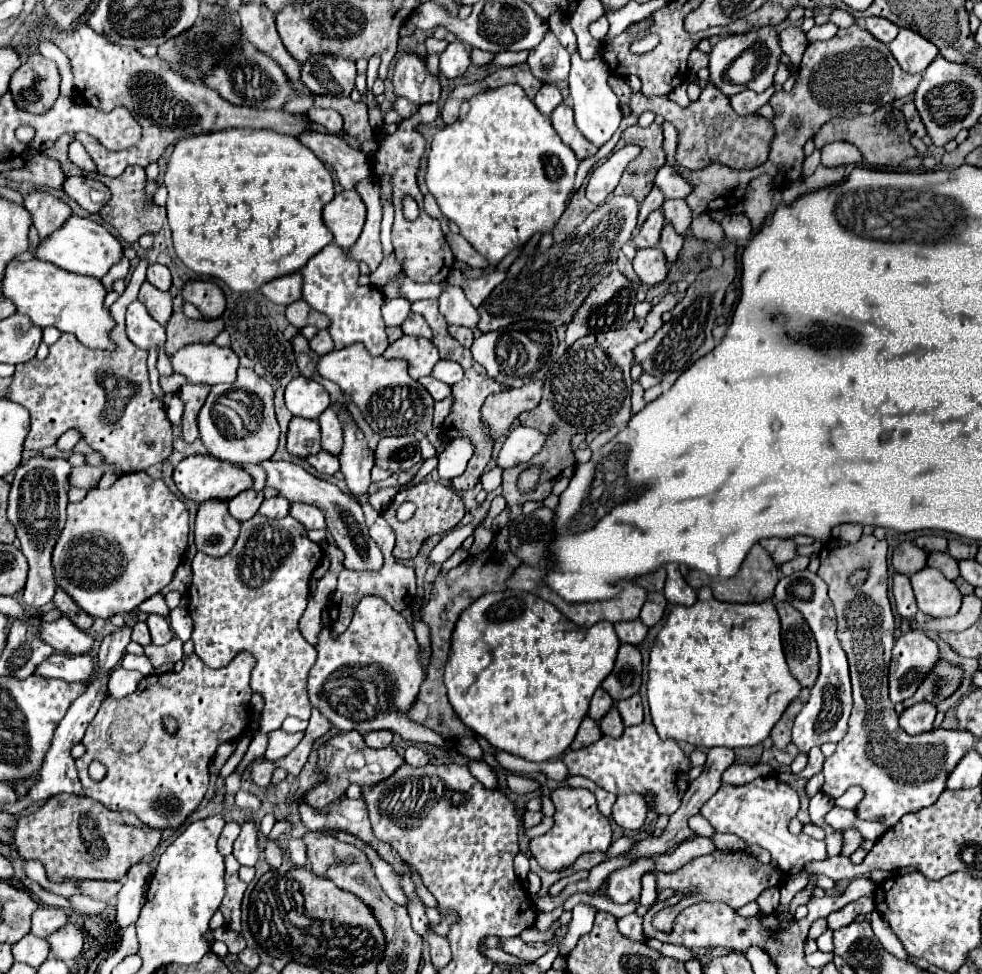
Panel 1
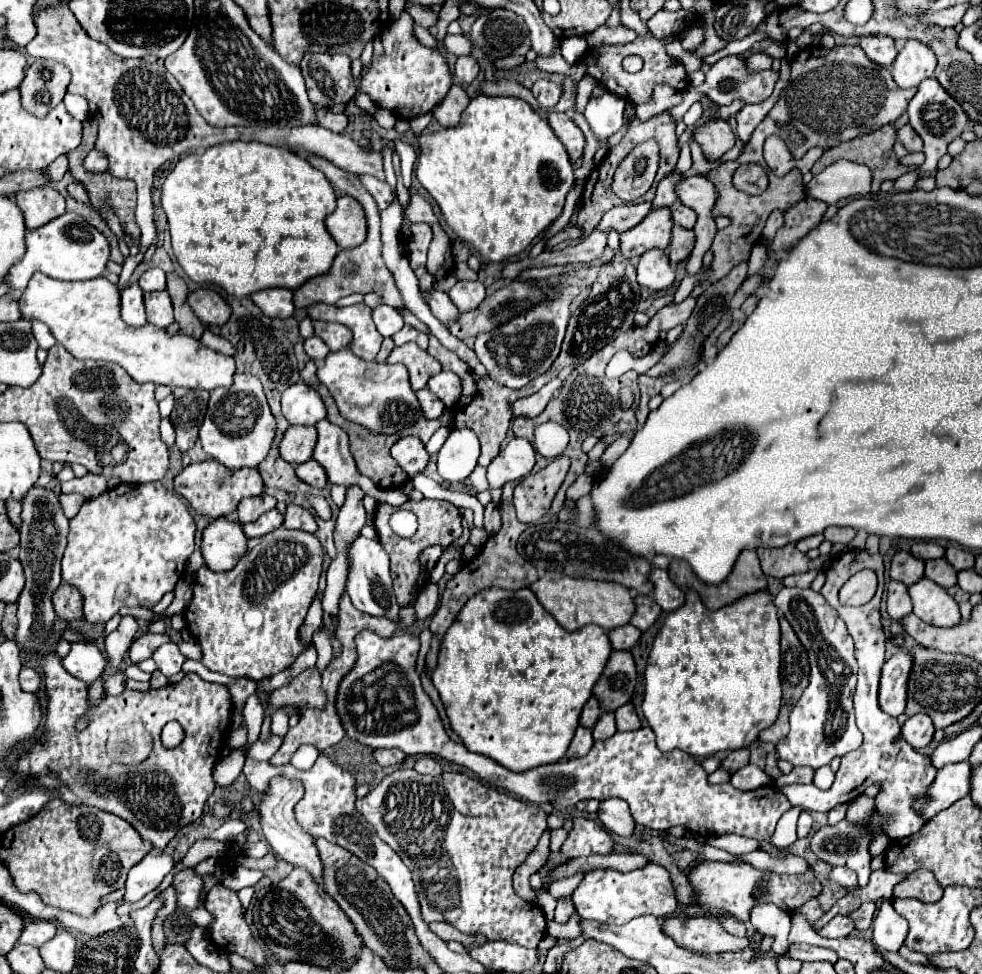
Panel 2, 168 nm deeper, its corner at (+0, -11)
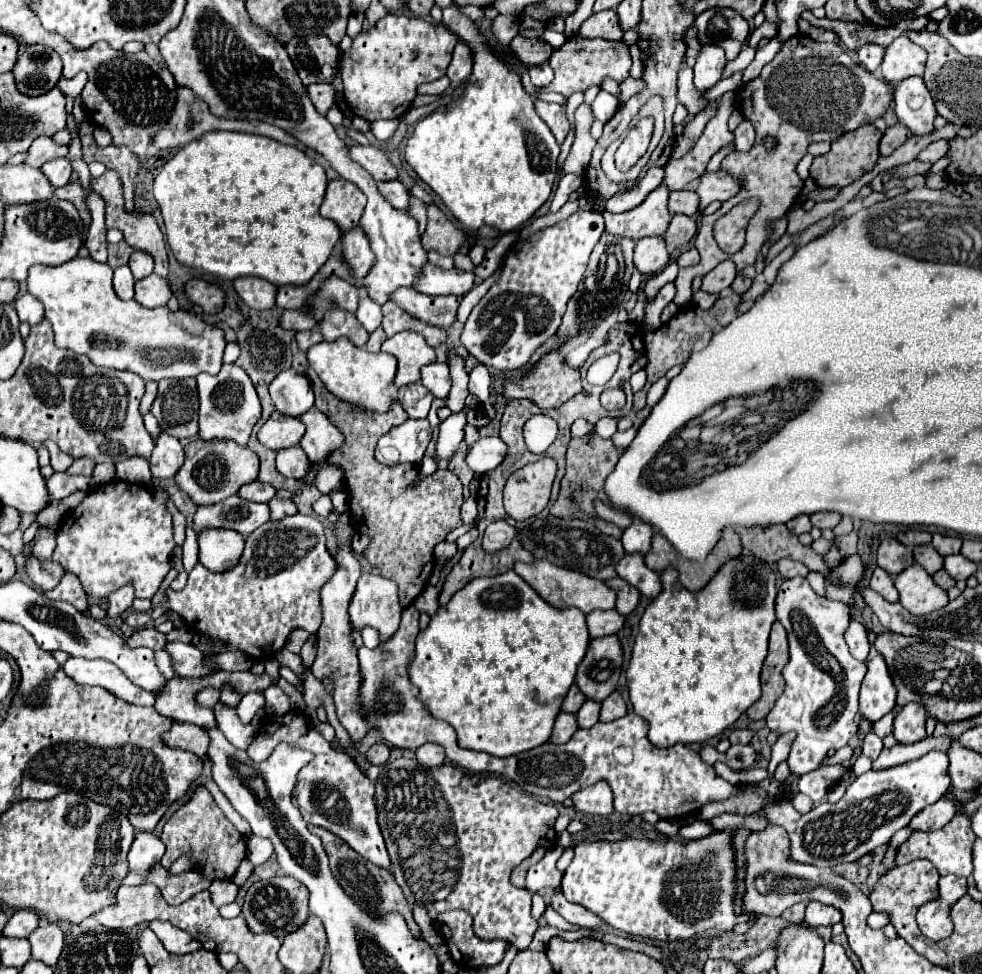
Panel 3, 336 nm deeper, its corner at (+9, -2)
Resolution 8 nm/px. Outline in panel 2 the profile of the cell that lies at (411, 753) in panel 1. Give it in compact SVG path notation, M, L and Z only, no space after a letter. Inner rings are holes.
M423 756L415 762L415 770L419 774L429 774L429 776L439 776L443 772L441 768L441 762L435 760L435 758L429 758L429 756Z

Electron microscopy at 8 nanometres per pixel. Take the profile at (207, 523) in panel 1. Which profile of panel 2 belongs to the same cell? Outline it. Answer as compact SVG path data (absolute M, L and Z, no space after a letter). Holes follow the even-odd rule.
M217 518L203 530L201 554L213 572L229 572L243 558L245 550L247 536L239 522Z

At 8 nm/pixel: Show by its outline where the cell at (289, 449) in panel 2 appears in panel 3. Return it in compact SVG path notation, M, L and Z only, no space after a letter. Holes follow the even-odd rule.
M274 411L260 429L258 441L272 451L282 451L288 447L296 447L304 437L304 431L304 423L298 417L288 417Z

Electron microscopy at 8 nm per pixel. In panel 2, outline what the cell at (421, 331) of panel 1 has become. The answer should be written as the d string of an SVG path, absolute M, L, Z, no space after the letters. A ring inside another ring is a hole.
M405 324L405 326L393 336L393 342L395 342L395 346L401 346L401 344L405 344L405 342L417 342L419 348L427 350L429 338L427 338L427 334L423 334L423 332L419 332L419 330L415 330L413 326Z

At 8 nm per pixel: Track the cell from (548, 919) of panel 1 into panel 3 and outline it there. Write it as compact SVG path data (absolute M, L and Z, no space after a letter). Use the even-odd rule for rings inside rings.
M548 905L548 907L546 907L546 911L544 911L544 921L546 921L550 927L562 929L562 931L574 929L574 927L572 927L572 923L568 923L568 921L558 913L558 911L554 911L554 907L552 907L552 905Z

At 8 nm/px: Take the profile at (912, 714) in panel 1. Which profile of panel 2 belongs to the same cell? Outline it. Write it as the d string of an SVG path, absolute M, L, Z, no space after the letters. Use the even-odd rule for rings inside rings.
M917 714L917 716L911 716L903 726L901 726L901 734L903 738L915 748L925 748L931 744L933 740L933 722L927 714Z

